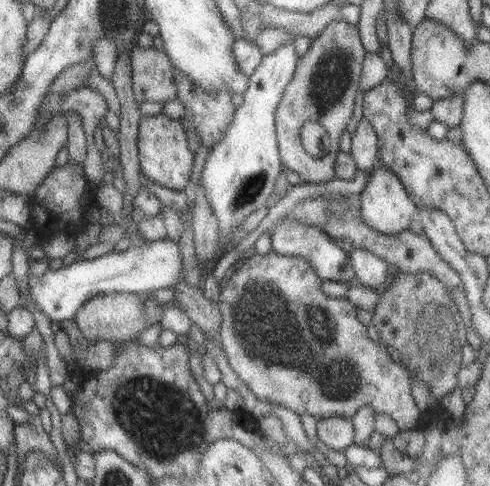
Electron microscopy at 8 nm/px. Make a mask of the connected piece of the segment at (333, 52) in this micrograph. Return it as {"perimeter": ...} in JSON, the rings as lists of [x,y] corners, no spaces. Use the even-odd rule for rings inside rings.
{"perimeter":[[[336,19],[311,39],[307,51],[299,56],[291,80],[283,89],[273,114],[280,163],[298,175],[299,183],[323,183],[335,178],[333,166],[339,136],[344,133],[345,125],[351,118],[365,54],[358,30]],[[305,122],[319,123],[327,132],[330,149],[321,157],[310,156],[299,143],[299,130]]]}

